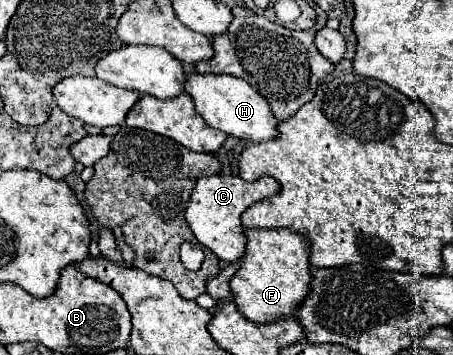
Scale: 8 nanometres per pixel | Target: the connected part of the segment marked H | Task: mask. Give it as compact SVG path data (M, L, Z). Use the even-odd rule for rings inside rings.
M191 74L185 82L185 92L193 98L197 112L203 116L203 120L217 130L227 132L229 136L249 140L249 142L265 142L275 140L279 136L279 120L275 118L269 102L253 90L245 80L239 80L235 76L203 76L203 74Z

